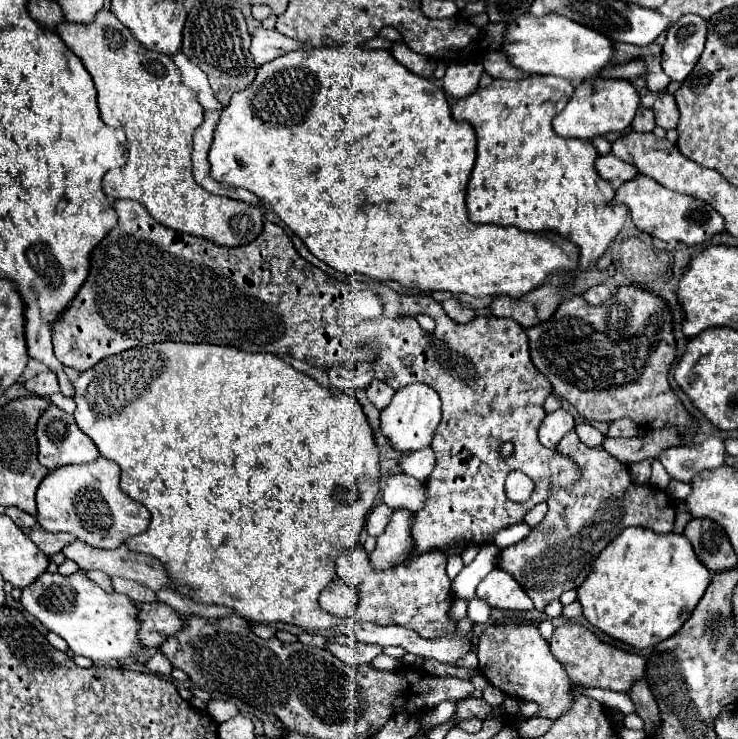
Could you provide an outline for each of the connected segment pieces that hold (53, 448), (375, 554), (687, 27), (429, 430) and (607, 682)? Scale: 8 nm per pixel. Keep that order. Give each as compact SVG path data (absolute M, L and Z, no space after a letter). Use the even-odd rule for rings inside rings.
M50 405L50 409L40 417L40 423L36 425L36 437L38 437L38 461L48 469L54 471L64 465L80 465L80 463L94 463L96 457L100 457L96 445L90 441L88 435L84 435L78 427L72 415L64 413L62 409Z
M394 511L390 527L382 537L378 537L376 549L368 555L370 565L376 571L390 571L396 565L402 565L402 561L412 553L410 519L410 511Z
M682 15L666 33L662 47L662 69L674 81L684 81L694 69L706 45L706 19L700 15Z
M412 383L396 391L392 403L382 411L382 431L390 439L392 447L396 451L410 451L410 449L422 449L428 447L432 441L432 435L440 423L440 407L438 407L438 395L432 387L422 383Z
M564 623L554 629L550 639L552 655L562 663L570 681L582 687L600 687L610 691L628 691L632 681L644 675L646 659L634 653L626 653L618 647L602 643L590 629L578 623Z

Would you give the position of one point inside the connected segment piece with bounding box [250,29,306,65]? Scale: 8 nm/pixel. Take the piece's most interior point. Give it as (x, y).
(266, 45)

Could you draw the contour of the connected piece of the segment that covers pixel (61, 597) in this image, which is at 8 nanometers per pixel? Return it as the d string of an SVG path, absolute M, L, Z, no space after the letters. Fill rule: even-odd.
M44 573L36 583L28 585L22 589L20 597L22 607L34 615L44 627L48 627L52 633L60 635L72 649L74 655L84 655L92 659L96 665L110 665L110 661L126 661L126 659L136 659L144 653L144 645L140 643L140 607L122 593L106 593L102 591L94 581L90 581L84 573L74 573L74 575L60 575L60 573Z

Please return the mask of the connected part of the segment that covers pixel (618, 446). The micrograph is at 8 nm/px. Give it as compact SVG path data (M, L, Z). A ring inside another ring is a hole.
M664 429L656 433L648 433L644 437L632 437L632 439L614 439L606 437L602 447L622 463L630 465L642 459L656 459L660 451L672 445L680 445L682 435L676 429Z

